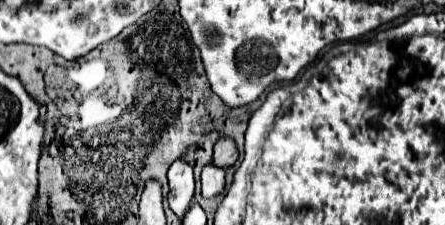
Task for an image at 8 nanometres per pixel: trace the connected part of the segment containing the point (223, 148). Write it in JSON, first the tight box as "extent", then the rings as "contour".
{"extent":[213,137,239,167],"contour":[[[219,137],[219,141],[215,143],[215,153],[213,153],[213,163],[217,167],[231,167],[235,161],[239,159],[239,151],[233,139],[229,137]]]}

